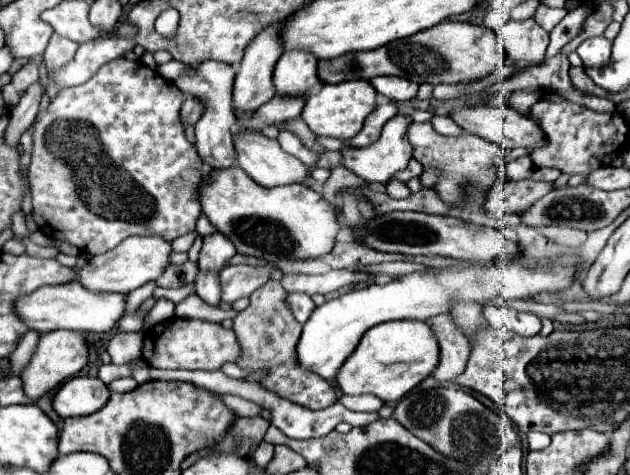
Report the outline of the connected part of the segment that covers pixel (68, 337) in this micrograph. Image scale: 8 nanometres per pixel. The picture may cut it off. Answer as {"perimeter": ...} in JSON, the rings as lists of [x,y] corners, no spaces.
{"perimeter":[[[56,330],[56,332],[42,334],[40,342],[38,342],[38,350],[32,356],[30,366],[26,366],[20,376],[26,396],[36,400],[36,398],[44,396],[46,392],[54,390],[56,386],[60,386],[62,382],[66,382],[68,378],[72,378],[76,372],[80,372],[88,364],[88,352],[90,352],[90,344],[88,344],[84,332]]]}

